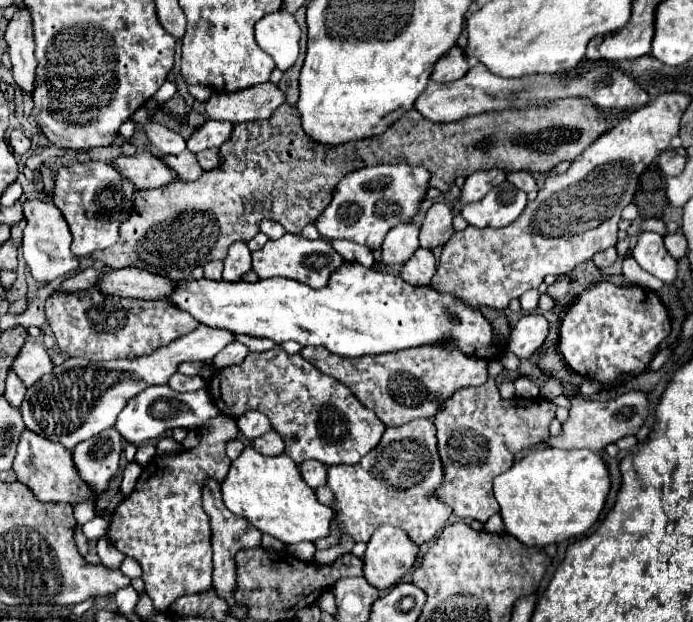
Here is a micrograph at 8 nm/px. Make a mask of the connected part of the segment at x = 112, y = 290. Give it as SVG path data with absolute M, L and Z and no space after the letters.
M121 268L101 276L101 282L97 286L105 294L115 294L123 298L159 300L159 298L171 296L175 284L177 284L175 280L159 276L159 274L151 274L147 270Z

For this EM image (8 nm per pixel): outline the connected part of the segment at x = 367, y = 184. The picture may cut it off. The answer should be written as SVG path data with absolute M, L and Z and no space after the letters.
M377 164L349 172L333 190L331 204L319 214L315 226L327 240L353 240L369 246L371 250L381 248L385 234L391 226L411 222L429 190L429 170L415 164Z

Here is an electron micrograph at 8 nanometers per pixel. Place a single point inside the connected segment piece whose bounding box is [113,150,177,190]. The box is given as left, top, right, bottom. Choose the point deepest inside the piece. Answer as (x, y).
(143, 169)

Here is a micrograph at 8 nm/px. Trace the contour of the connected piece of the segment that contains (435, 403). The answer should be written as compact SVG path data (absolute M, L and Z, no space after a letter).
M439 344L433 348L361 356L357 360L337 356L325 348L303 348L301 356L315 364L321 372L351 388L357 400L373 410L385 426L401 426L415 418L433 418L443 408L443 402L457 390L479 386L487 380L487 360L469 358L457 352L457 348L445 348Z

